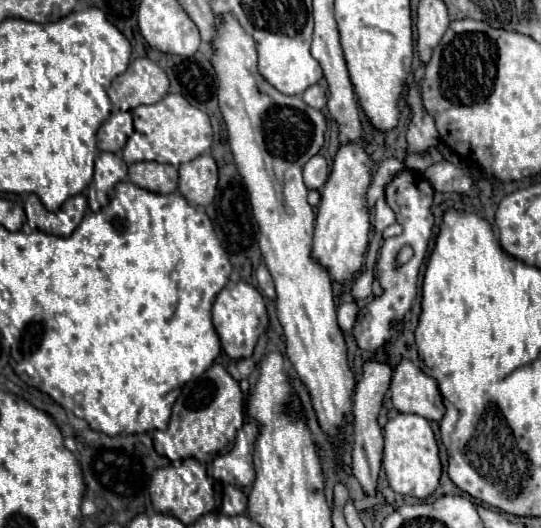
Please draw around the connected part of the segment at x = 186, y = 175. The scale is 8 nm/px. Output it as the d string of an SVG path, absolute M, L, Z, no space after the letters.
M200 155L198 159L180 165L178 191L190 205L206 207L212 203L216 193L218 167L212 155Z

